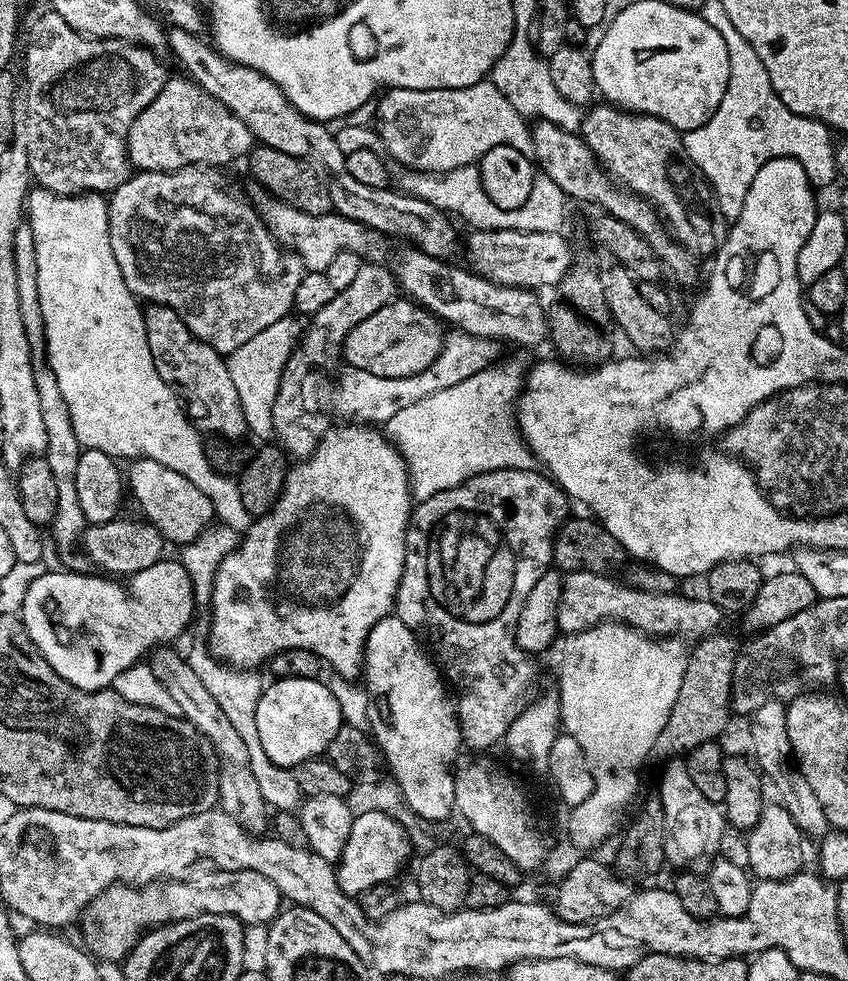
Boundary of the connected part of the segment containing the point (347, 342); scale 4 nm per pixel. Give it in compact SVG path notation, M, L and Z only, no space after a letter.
M397 298L350 330L344 339L342 360L347 367L356 368L361 374L404 380L434 363L436 355L444 348L445 335L445 325L427 308L411 299Z

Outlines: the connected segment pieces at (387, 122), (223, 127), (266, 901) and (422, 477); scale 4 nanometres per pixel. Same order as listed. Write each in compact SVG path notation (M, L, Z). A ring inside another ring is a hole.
M490 79L465 88L438 90L387 89L379 97L375 127L380 127L383 151L405 169L439 174L475 165L494 146L514 146L535 157L532 129Z
M169 77L154 102L150 102L131 124L127 140L128 160L137 171L173 172L190 164L222 168L224 164L243 159L255 145L252 132L244 122L208 92L201 91L190 78L182 78Z
M249 868L233 872L212 870L187 880L144 882L139 886L121 882L107 888L98 899L92 901L90 916L92 912L96 928L88 932L87 947L93 957L120 962L140 939L142 930L159 928L173 920L185 920L198 914L230 914L245 926L267 926L281 911L282 897L278 886L274 886L266 874L258 874Z
M497 362L486 370L478 370L478 374L470 374L470 378L455 386L446 386L446 390L438 390L438 394L430 394L430 398L418 398L418 402L405 407L388 420L386 436L400 449L400 455L408 463L413 501L434 498L434 494L462 486L462 482L483 472L493 472L499 468L526 470L533 467L534 457L520 434L514 407L524 390L525 379L526 368L522 365Z

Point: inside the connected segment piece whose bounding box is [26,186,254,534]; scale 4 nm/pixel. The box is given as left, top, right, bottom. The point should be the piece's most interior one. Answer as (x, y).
(94, 335)

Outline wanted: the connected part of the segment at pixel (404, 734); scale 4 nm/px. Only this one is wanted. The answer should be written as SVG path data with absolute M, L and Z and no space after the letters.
M395 614L384 616L368 632L368 644L364 647L362 684L368 693L370 735L380 749L387 771L388 768L392 771L409 810L424 820L444 820L448 815L453 815L456 807L454 765L462 749L456 705L435 659Z

